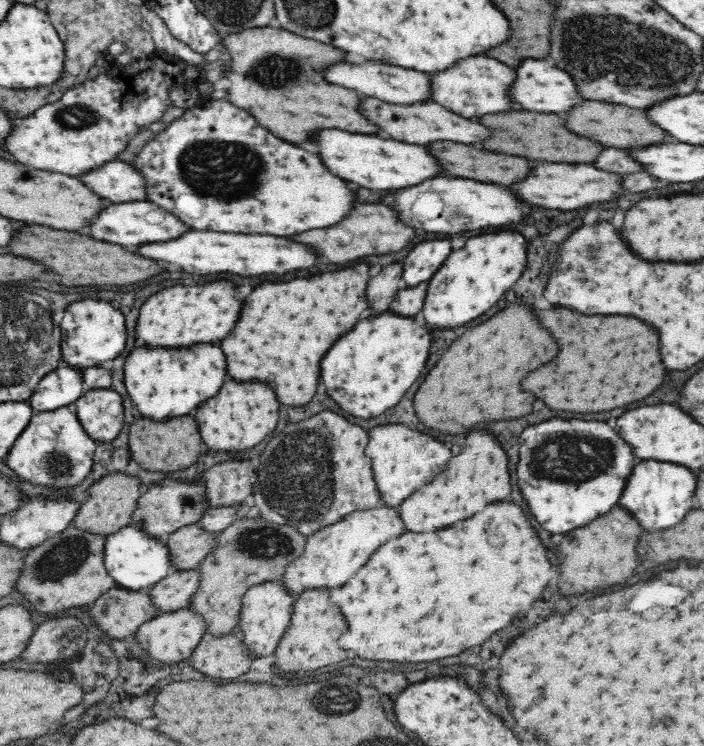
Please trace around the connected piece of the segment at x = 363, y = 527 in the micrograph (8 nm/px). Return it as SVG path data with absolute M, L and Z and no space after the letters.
M379 506L372 510L352 512L340 522L309 535L305 540L302 556L288 563L280 582L287 594L295 598L306 591L330 590L342 586L352 578L354 572L358 572L360 566L366 564L372 552L376 552L390 538L400 536L400 532L404 532L404 526L398 518L398 512L392 508Z

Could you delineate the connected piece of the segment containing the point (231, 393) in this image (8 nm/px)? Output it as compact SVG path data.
M232 380L226 382L212 400L206 400L192 418L200 426L200 434L208 452L220 454L250 450L264 442L264 438L276 428L278 412L278 400L264 384L238 384Z

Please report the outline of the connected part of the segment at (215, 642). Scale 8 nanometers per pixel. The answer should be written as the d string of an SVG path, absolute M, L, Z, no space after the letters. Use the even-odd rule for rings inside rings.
M238 628L220 638L204 633L189 656L192 668L206 678L222 680L238 678L240 674L248 672L250 658L244 656L241 633Z

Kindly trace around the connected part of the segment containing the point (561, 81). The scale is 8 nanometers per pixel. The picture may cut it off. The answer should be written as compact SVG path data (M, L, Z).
M526 60L518 68L518 76L520 76L520 82L514 88L514 96L522 104L524 111L554 115L566 114L584 102L584 96L582 96L578 84L574 82L574 78L548 60Z

